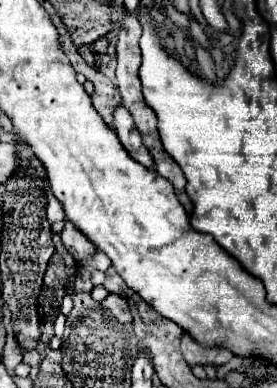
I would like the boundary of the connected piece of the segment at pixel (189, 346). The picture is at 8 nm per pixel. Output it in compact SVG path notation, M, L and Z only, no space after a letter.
M184 333L182 337L182 355L190 367L194 365L220 367L234 357L228 349L222 347L200 347L192 337L188 337L188 333Z

